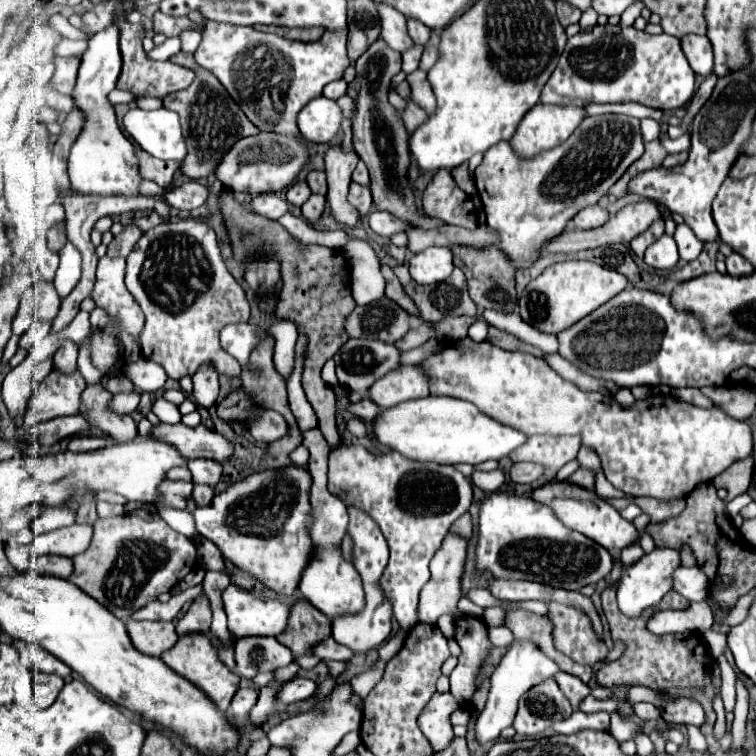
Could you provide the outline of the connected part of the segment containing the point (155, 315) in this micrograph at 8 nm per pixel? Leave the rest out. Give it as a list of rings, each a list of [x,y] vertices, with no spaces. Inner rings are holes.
[[[180,220],[180,222],[162,222],[160,226],[144,232],[138,240],[134,252],[126,258],[126,288],[136,298],[140,308],[146,314],[146,326],[140,336],[142,354],[158,362],[166,374],[174,380],[184,376],[194,376],[204,362],[212,362],[218,374],[228,378],[238,378],[242,368],[228,356],[218,344],[218,332],[234,322],[246,322],[250,318],[250,306],[244,296],[244,290],[226,270],[220,248],[216,242],[214,230],[206,222],[198,220]]]

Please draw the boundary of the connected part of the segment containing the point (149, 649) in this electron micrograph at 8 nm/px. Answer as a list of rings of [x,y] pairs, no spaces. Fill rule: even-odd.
[[[126,622],[126,630],[134,648],[148,656],[162,656],[162,652],[170,650],[176,642],[174,622]]]

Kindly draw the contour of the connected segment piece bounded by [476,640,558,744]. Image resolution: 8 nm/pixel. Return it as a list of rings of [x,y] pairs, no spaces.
[[[514,640],[508,648],[508,652],[504,654],[504,658],[500,660],[500,664],[496,666],[494,674],[492,674],[492,686],[490,686],[490,696],[486,702],[486,708],[482,710],[482,714],[476,720],[476,740],[478,744],[486,744],[486,742],[494,742],[496,738],[500,738],[500,732],[504,728],[508,728],[516,716],[516,704],[518,698],[532,688],[534,684],[540,684],[540,680],[548,680],[554,676],[554,672],[558,670],[558,664],[548,658],[534,642],[526,640]]]

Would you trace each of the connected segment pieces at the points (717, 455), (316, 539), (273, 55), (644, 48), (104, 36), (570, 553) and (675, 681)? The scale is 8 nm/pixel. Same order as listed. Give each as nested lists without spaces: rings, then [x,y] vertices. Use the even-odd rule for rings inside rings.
[[[470,338],[448,344],[440,354],[424,360],[428,380],[432,384],[432,394],[452,396],[476,404],[484,414],[508,424],[526,436],[534,434],[578,434],[582,436],[582,446],[592,448],[602,462],[606,480],[630,496],[652,496],[658,500],[684,498],[700,482],[708,482],[724,472],[736,460],[752,454],[754,440],[752,430],[746,422],[736,420],[722,412],[720,408],[698,408],[694,404],[674,400],[668,396],[648,396],[636,400],[632,406],[622,406],[616,398],[600,392],[584,392],[574,382],[564,380],[556,374],[542,358],[524,352],[506,352],[490,342],[472,342]]]
[[[318,428],[302,432],[302,434],[304,434],[304,446],[310,450],[308,470],[312,476],[312,488],[310,488],[312,520],[310,520],[308,532],[310,532],[314,548],[312,548],[310,562],[302,570],[298,590],[304,594],[306,600],[312,602],[312,606],[316,606],[328,618],[336,618],[344,612],[358,612],[364,606],[364,590],[362,590],[360,574],[342,554],[342,538],[346,534],[348,512],[346,512],[344,502],[340,498],[336,498],[326,486],[326,472],[328,472],[326,464],[328,464],[330,446],[326,444],[326,440]]]
[[[206,20],[204,30],[202,30],[202,42],[198,50],[194,52],[196,62],[210,70],[222,86],[228,90],[228,94],[234,98],[234,102],[242,108],[242,112],[248,116],[248,120],[258,128],[258,130],[268,130],[268,132],[278,132],[286,136],[300,138],[300,130],[296,124],[298,112],[312,100],[322,96],[322,90],[328,82],[340,80],[342,72],[350,64],[346,56],[346,34],[330,34],[324,32],[324,36],[318,42],[296,42],[296,40],[286,40],[276,34],[264,34],[256,32],[250,26],[236,26],[236,24],[226,24],[226,22],[212,22]]]
[[[594,26],[568,38],[540,102],[580,106],[592,102],[640,102],[658,110],[676,110],[686,106],[694,92],[696,74],[678,38],[668,34],[650,36],[636,28]]]
[[[112,24],[104,32],[98,32],[90,38],[88,50],[82,56],[76,86],[72,90],[74,106],[84,114],[84,126],[76,138],[70,158],[68,158],[68,176],[72,190],[80,196],[140,196],[140,164],[134,144],[124,136],[118,126],[114,104],[108,100],[108,94],[116,88],[122,70],[122,56],[118,48],[118,28]]]
[[[496,490],[480,502],[478,512],[478,542],[474,552],[474,564],[480,574],[490,574],[500,580],[530,580],[548,584],[554,588],[580,590],[586,584],[596,584],[612,570],[612,556],[606,548],[600,548],[594,540],[588,540],[584,534],[578,534],[564,526],[554,510],[546,504],[532,500],[532,496],[518,496],[508,490]]]
[[[616,586],[602,592],[602,610],[606,614],[610,634],[614,640],[626,642],[624,654],[608,666],[602,666],[596,674],[596,682],[600,686],[648,686],[652,690],[668,690],[672,686],[706,686],[710,684],[708,670],[706,670],[706,644],[698,632],[684,632],[674,636],[656,636],[646,630],[644,620],[654,616],[660,610],[682,610],[688,606],[688,600],[682,598],[678,592],[668,592],[662,598],[662,606],[648,608],[644,616],[638,620],[624,618],[616,606]]]

